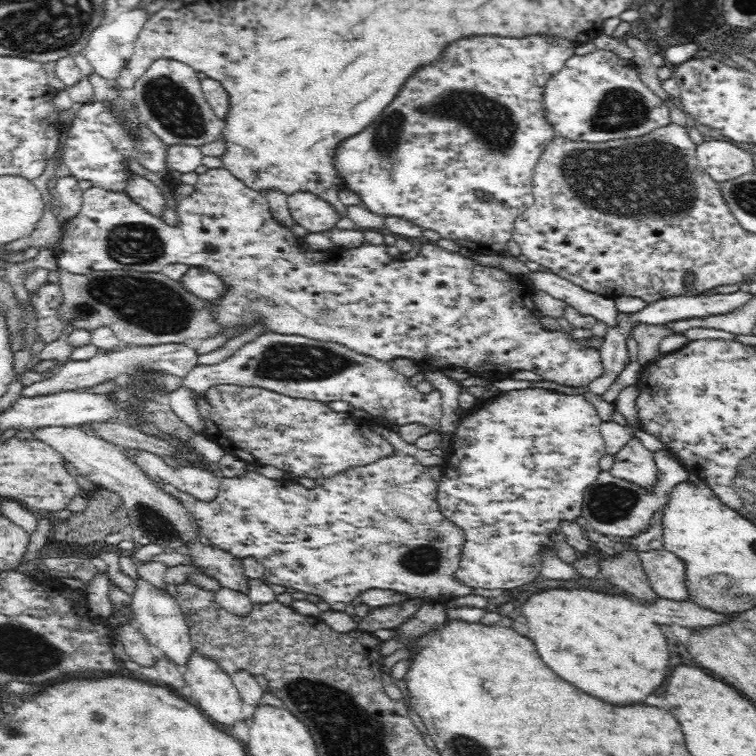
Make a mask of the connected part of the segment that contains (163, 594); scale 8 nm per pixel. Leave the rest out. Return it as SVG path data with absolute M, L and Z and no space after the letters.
M142 578L135 581L131 607L139 624L139 632L142 632L159 654L168 655L180 667L185 666L195 650L188 632L186 616L183 616L172 588L159 589Z

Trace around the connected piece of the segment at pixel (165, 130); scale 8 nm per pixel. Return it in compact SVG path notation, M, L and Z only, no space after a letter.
M163 59L155 61L134 84L134 103L141 122L166 146L199 147L221 138L225 120L219 118L210 107L200 82L192 67Z

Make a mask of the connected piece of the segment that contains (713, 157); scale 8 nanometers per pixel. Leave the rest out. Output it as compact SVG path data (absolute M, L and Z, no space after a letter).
M714 140L698 145L700 166L719 184L753 173L754 158L754 155L736 147L734 142L728 144Z

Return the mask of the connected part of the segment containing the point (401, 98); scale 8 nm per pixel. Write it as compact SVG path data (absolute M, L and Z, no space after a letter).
M534 34L528 38L482 36L482 38L462 38L462 42L454 42L450 50L442 52L442 62L434 62L434 66L426 66L426 70L418 70L418 74L414 74L414 78L410 78L410 82L402 86L396 100L382 114L382 122L376 120L362 134L346 140L342 146L335 148L338 150L335 152L333 163L335 172L348 182L350 190L360 194L360 198L372 212L400 217L412 221L423 229L436 230L442 238L455 240L460 247L468 247L474 252L484 255L501 254L506 250L508 240L512 240L515 220L534 204L531 189L534 168L542 150L554 140L554 126L548 122L548 118L542 118L542 86L546 86L546 78L551 78L550 74L558 74L559 70L563 69L562 66L566 66L567 60L576 55L578 44L580 43L548 34Z

